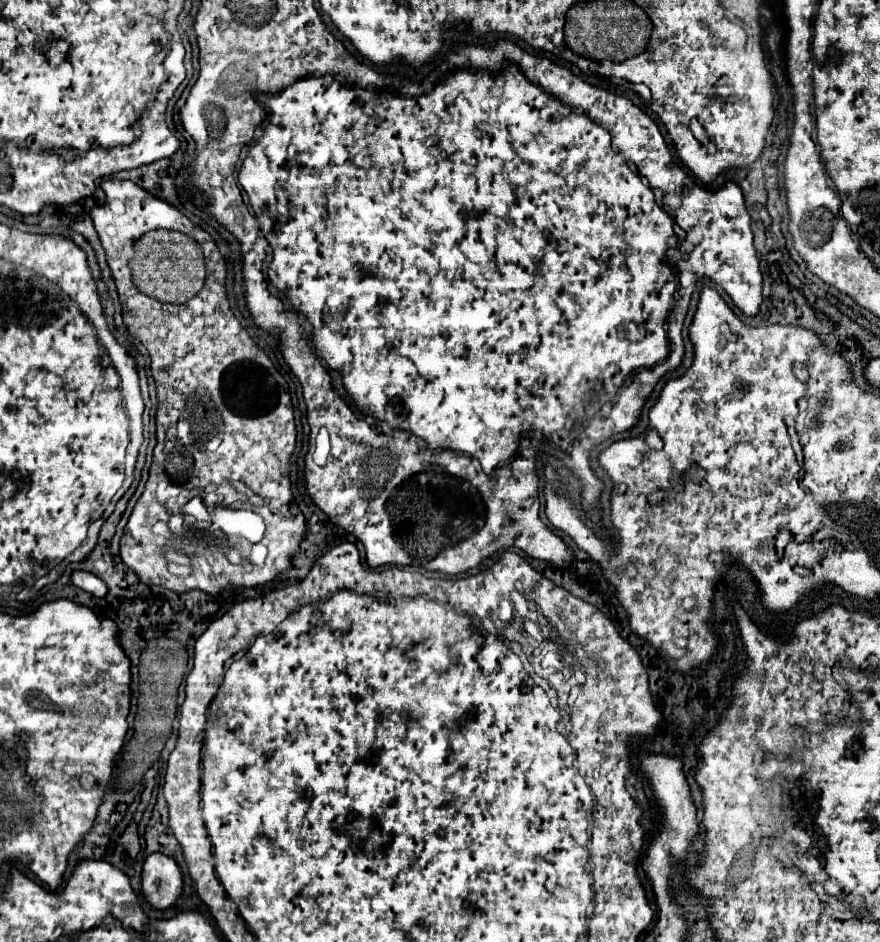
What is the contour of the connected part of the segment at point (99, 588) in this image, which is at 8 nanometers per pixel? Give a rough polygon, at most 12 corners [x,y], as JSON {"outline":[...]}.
{"outline":[[74,571],[72,583],[104,597],[108,593],[106,583],[94,573]]}

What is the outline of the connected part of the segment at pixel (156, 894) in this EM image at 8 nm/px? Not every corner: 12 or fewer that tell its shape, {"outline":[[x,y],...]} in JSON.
{"outline":[[164,853],[142,869],[150,907],[168,909],[182,893],[182,873]]}

